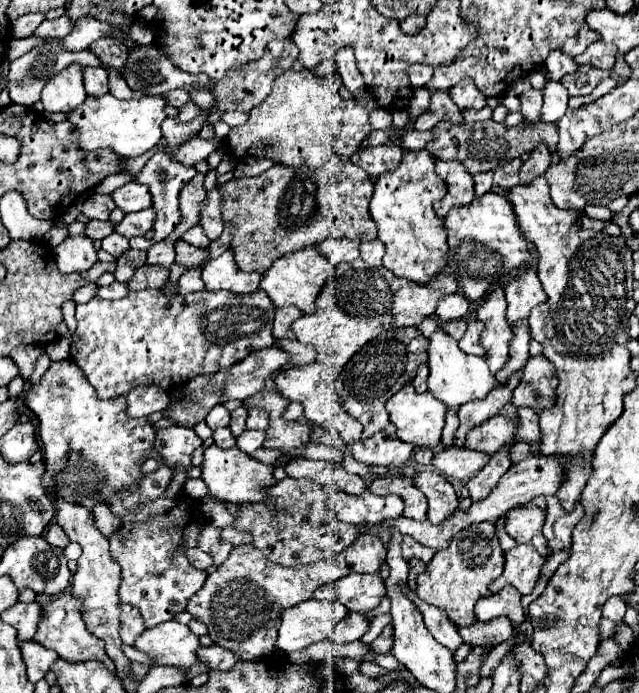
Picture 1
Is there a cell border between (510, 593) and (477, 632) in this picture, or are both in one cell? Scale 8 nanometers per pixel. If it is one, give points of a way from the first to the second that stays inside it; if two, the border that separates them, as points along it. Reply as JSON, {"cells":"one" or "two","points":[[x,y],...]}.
{"cells":"two","points":[[476,621],[489,623],[494,619],[508,618],[514,625],[519,627]]}

